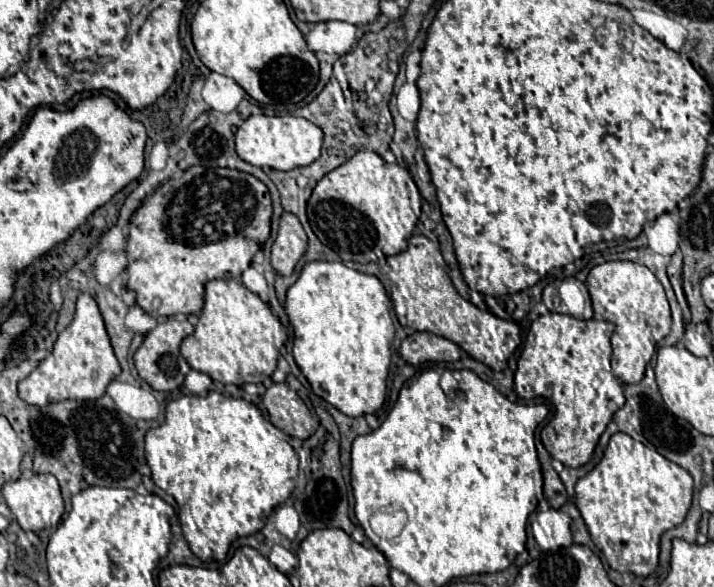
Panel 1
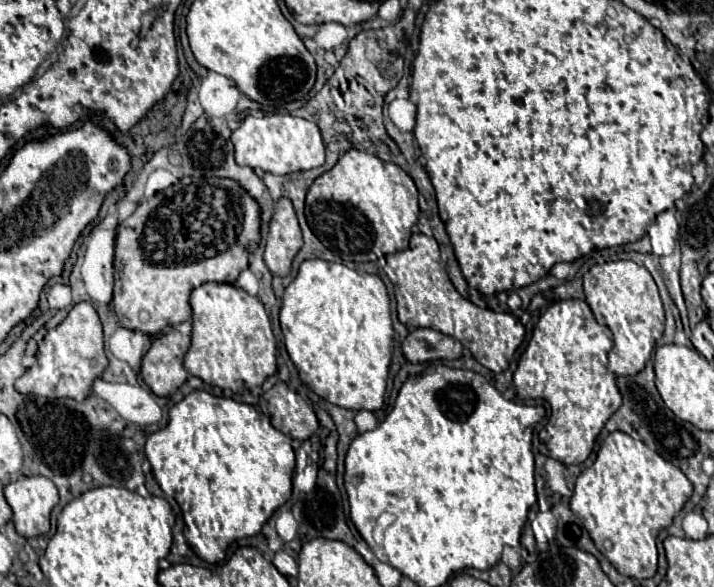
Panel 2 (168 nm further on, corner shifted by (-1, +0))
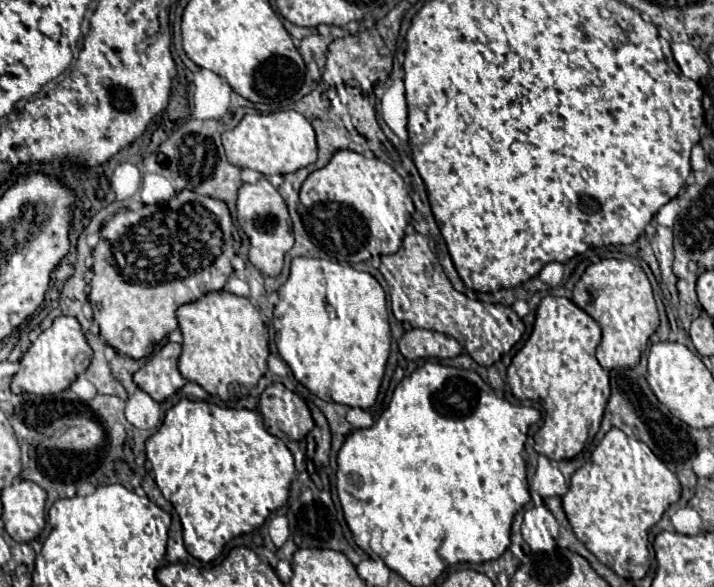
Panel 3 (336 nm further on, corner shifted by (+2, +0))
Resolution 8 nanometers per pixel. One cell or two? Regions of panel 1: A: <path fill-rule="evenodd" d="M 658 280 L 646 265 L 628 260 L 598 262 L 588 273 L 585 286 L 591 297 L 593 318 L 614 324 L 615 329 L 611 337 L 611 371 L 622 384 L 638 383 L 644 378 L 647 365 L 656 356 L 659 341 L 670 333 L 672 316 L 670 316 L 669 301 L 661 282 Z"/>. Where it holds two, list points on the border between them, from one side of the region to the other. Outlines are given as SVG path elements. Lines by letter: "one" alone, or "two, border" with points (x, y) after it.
A: one

